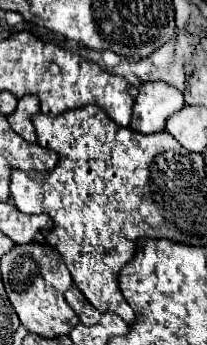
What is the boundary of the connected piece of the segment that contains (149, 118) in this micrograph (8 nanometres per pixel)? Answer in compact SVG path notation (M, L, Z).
M148 81L148 83L142 83L140 85L140 93L136 95L134 99L134 111L132 111L132 121L130 121L130 129L134 131L140 131L140 133L158 133L164 129L166 125L166 119L176 113L178 109L184 107L184 97L182 93L172 87L172 85L166 85L162 81Z

